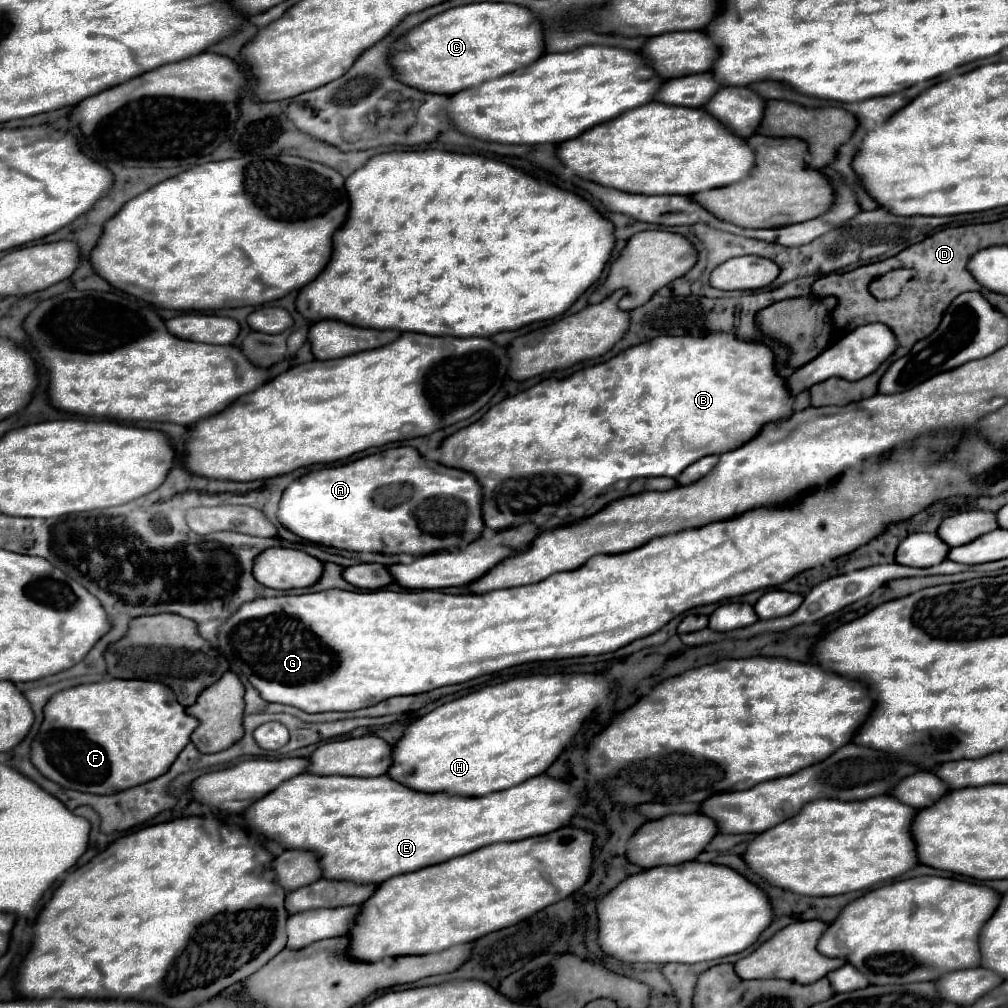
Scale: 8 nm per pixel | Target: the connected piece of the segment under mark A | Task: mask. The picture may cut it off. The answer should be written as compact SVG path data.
M392 447L346 465L308 471L286 487L276 517L284 529L318 545L346 551L410 555L464 547L480 535L484 525L480 517L480 485L476 477L460 469L444 467L436 461L426 461L414 447Z

